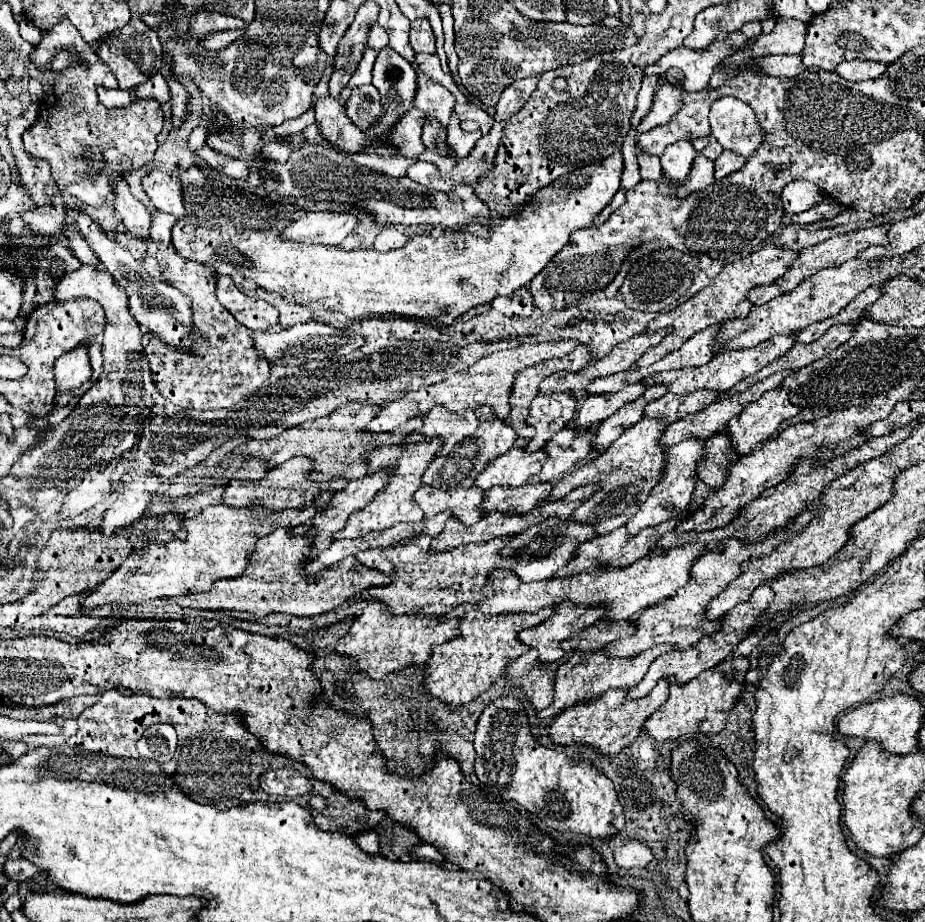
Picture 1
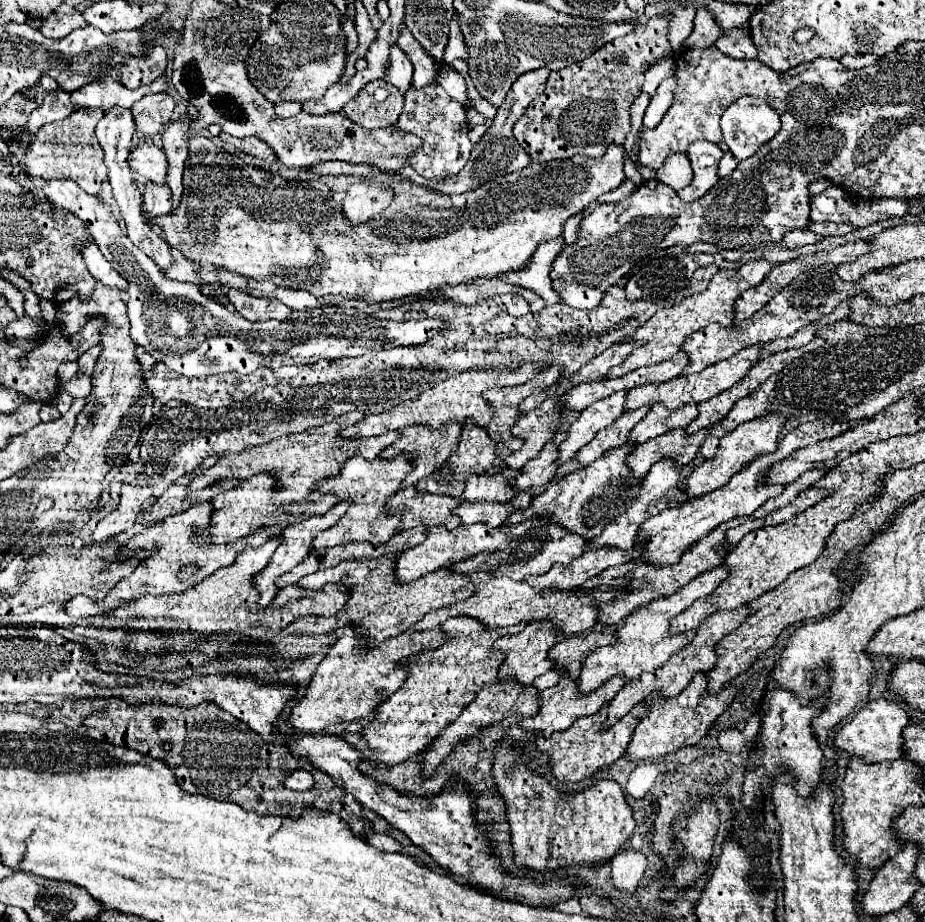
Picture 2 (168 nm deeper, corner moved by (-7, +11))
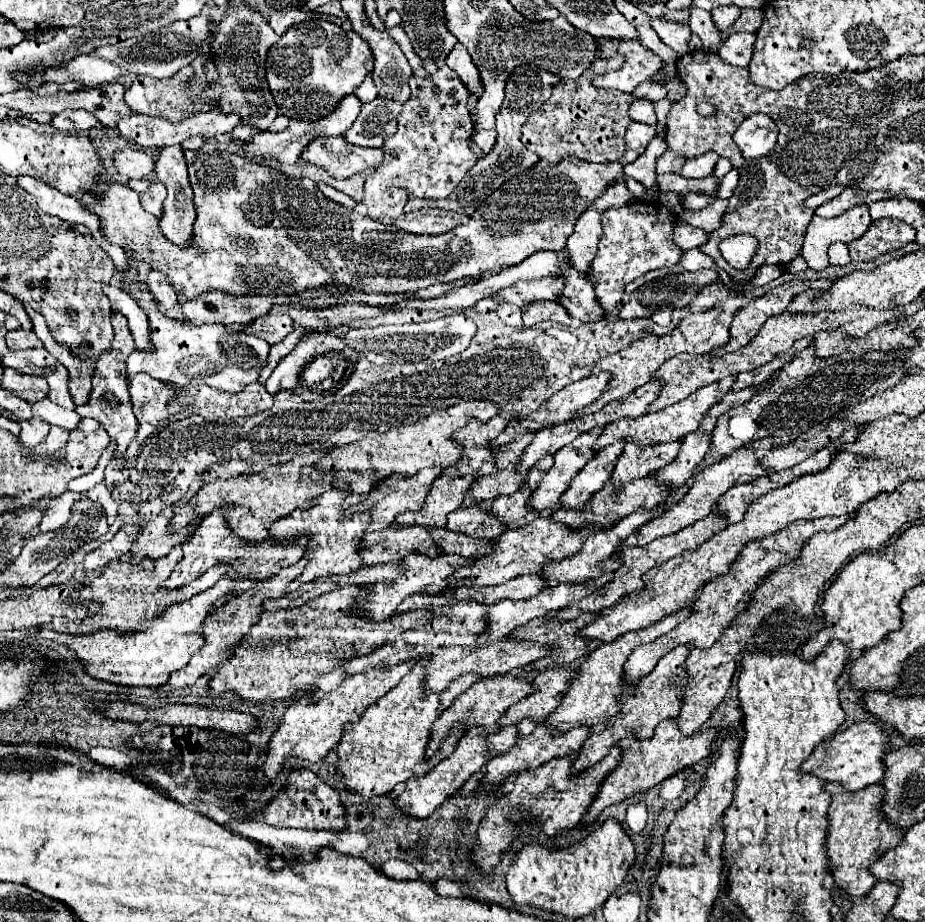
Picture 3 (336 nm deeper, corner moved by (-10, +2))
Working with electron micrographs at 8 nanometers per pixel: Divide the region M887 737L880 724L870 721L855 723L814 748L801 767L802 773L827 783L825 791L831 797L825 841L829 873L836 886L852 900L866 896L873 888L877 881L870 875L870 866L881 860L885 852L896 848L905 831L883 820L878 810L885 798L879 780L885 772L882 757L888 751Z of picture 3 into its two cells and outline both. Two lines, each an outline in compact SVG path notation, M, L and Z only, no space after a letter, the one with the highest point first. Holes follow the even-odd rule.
M870 721L855 723L814 748L809 758L802 763L801 772L816 776L823 783L836 783L843 791L862 791L863 788L879 783L884 776L882 757L888 751L887 737L880 724Z
M829 783L825 791L831 797L827 811L827 830L825 848L829 858L829 873L838 888L844 890L847 897L858 900L873 888L876 879L870 875L870 866L881 860L885 852L896 848L904 831L894 828L889 821L883 820L878 808L885 798L880 783L872 784L859 792L843 791L836 783Z

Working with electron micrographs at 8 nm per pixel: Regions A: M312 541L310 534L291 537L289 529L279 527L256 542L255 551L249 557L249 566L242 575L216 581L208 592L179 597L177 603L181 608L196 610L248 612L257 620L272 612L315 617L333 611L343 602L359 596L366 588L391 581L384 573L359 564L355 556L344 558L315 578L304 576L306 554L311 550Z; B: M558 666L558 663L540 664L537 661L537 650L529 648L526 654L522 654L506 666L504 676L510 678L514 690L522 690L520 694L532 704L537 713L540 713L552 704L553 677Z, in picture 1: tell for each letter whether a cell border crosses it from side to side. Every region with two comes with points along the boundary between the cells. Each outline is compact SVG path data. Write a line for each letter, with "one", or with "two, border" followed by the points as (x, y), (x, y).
A: one
B: one

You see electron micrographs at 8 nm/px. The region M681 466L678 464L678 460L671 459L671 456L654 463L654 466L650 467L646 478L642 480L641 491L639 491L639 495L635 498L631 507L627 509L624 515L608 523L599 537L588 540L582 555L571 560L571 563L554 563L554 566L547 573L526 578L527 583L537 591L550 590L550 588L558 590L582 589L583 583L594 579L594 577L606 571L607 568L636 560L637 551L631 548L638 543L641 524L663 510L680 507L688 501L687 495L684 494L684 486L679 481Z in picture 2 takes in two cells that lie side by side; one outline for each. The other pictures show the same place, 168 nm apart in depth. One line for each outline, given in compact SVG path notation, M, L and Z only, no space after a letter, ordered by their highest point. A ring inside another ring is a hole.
M671 456L654 463L654 466L650 467L646 478L642 480L641 491L639 491L639 495L635 498L631 507L627 509L624 515L608 523L599 537L588 540L584 550L599 549L606 546L625 548L625 550L631 549L637 545L641 524L646 519L653 515L658 515L663 510L680 507L680 505L686 503L688 497L684 494L684 486L679 481L681 466L678 464L678 460L671 459Z
M606 546L599 549L584 550L582 555L571 560L571 563L554 563L554 566L547 573L526 578L526 580L537 591L550 590L550 588L558 590L582 589L583 583L587 582L587 580L594 579L594 577L606 571L607 568L628 563L630 560L636 560L635 557L637 557L637 551L635 549L625 550L625 548Z

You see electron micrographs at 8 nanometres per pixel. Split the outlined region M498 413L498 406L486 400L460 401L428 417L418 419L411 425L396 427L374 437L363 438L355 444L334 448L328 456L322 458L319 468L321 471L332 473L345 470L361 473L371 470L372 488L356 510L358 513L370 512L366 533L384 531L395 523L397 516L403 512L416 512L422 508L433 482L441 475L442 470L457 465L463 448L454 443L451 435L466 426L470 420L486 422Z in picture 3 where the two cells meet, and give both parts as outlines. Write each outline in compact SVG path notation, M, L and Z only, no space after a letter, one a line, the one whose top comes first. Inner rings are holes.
M486 400L460 401L460 403L444 410L438 410L428 417L418 419L411 425L396 427L393 430L374 435L374 437L363 438L355 444L334 448L328 456L322 458L319 468L321 471L332 473L345 470L361 473L371 470L373 472L371 489L375 490L387 479L411 479L422 469L431 467L439 467L443 470L446 467L456 466L462 454L462 446L454 443L451 435L459 428L466 426L470 420L486 422L498 413L498 406Z
M439 467L422 469L416 476L411 479L391 478L387 479L377 489L371 489L366 495L362 504L356 508L358 513L370 512L370 521L367 523L366 533L374 531L384 531L395 523L397 516L403 512L416 512L422 508L427 494L431 492L433 482L441 475L442 470Z

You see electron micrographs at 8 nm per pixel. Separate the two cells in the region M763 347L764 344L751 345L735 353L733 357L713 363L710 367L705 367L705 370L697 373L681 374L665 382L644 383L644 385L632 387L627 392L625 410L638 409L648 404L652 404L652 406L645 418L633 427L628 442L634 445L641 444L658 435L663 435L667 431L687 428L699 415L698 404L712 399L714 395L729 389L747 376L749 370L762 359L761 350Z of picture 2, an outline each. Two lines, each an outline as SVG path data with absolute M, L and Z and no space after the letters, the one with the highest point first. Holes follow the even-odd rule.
M764 344L751 345L741 351L735 353L729 359L721 360L713 363L710 367L705 367L705 370L690 375L678 375L677 377L658 383L644 383L637 387L632 387L627 392L625 410L634 410L648 404L663 403L667 409L678 409L688 403L695 402L701 404L702 401L712 399L714 395L718 395L729 389L732 385L739 382L743 377L747 376L749 370L759 363L761 358L761 350Z
M695 402L675 410L667 409L663 403L654 403L645 418L633 427L628 442L641 444L667 431L687 428L698 415L698 403Z

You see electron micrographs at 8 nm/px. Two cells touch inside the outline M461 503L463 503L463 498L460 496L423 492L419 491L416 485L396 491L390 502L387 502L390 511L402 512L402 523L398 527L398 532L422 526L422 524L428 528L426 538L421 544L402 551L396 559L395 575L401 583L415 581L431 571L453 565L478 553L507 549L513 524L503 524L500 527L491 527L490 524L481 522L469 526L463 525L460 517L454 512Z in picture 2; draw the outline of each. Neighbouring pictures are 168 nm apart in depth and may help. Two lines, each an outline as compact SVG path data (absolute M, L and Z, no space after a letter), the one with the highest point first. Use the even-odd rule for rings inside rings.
M411 485L396 491L387 506L392 512L402 512L398 532L422 524L427 528L444 524L447 529L453 530L462 525L460 517L454 512L461 503L463 498L460 496L423 492L418 486Z
M481 522L469 526L462 524L453 530L447 529L444 524L430 527L421 544L402 551L398 556L396 559L396 578L401 583L409 583L431 571L453 565L465 558L478 555L478 553L506 550L511 539L511 529L513 529L513 524L491 527L490 524Z

